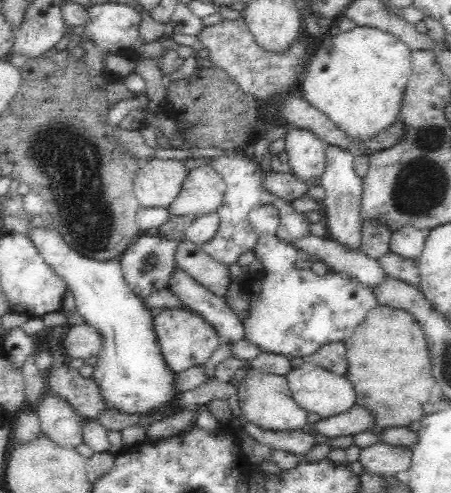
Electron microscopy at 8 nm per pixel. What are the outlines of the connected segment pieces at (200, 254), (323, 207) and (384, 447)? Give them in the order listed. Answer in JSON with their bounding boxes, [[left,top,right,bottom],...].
[[175,238,232,296],[320,144,363,250],[357,442,413,475]]

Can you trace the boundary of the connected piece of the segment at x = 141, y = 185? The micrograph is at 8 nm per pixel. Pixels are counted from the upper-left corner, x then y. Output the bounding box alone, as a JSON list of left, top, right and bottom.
[133,159,188,209]

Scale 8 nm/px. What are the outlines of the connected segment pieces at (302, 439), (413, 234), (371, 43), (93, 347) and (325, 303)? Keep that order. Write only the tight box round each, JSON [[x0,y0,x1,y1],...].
[[241,421,320,457],[389,225,430,258],[300,25,412,141],[62,324,102,360],[243,204,378,359]]

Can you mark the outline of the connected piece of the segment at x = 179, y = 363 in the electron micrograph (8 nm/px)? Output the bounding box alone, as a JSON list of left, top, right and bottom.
[154,305,218,373]

